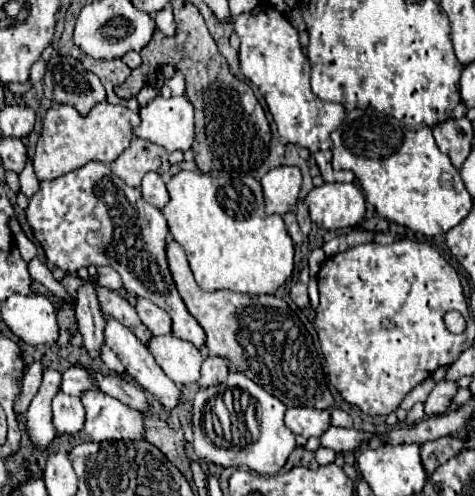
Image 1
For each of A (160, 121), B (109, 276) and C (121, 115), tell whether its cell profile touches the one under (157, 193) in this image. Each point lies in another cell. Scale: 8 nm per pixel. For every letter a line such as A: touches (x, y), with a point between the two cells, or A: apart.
A: apart
B: apart
C: apart

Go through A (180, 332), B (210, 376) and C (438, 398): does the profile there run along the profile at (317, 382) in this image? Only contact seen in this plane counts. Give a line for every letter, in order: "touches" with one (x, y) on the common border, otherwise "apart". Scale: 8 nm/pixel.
A: touches (180, 295)
B: touches (222, 358)
C: apart

